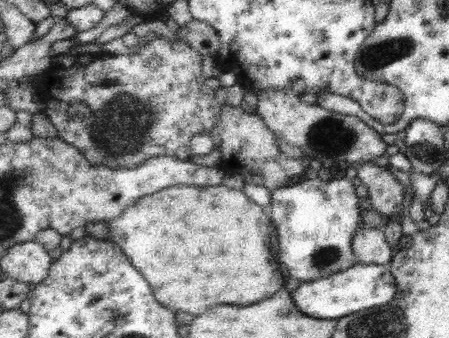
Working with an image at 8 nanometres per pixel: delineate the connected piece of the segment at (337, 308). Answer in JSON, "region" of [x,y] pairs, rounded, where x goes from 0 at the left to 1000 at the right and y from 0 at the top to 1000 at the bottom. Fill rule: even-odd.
{"region":[[[788,781],[775,796],[757,799],[731,820],[713,820],[704,831],[673,834],[666,852],[650,864],[650,888],[673,926],[690,938],[755,947],[780,926],[800,923],[855,899],[873,896],[886,861],[882,822],[873,814],[866,784]]]}

